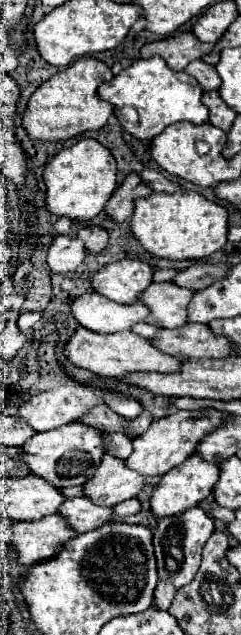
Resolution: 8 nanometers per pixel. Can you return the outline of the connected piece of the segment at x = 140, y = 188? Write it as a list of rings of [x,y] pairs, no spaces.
[[[136,173],[128,175],[124,183],[112,193],[110,201],[104,207],[104,213],[114,221],[114,223],[124,223],[130,221],[132,209],[134,209],[134,199],[136,197],[146,197],[152,191],[144,183],[140,183],[140,177]]]

